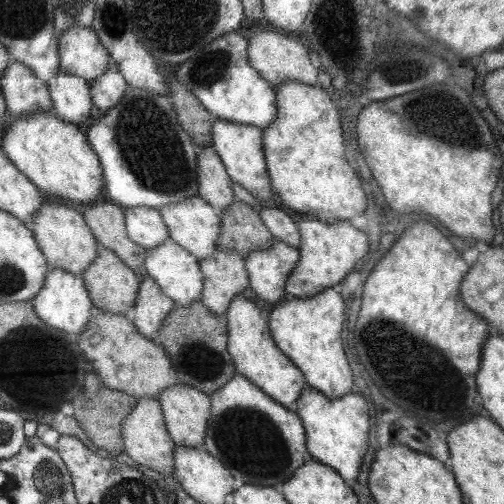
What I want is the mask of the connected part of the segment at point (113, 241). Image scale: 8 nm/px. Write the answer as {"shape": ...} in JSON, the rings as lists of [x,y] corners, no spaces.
{"shape":[[[110,203],[85,206],[80,213],[99,242],[99,246],[116,253],[133,270],[143,271],[147,252],[128,236],[124,208]]]}

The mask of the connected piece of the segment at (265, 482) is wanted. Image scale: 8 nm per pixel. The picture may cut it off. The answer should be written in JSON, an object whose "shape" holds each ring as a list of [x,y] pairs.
{"shape":[[[237,373],[210,396],[211,416],[202,449],[222,461],[233,476],[237,476],[237,486],[249,484],[278,489],[277,484],[284,484],[293,476],[293,471],[309,461],[303,422],[292,409],[274,401],[247,378]]]}

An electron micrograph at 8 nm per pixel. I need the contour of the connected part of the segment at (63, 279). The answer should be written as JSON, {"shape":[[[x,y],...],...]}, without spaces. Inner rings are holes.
{"shape":[[[50,269],[44,286],[31,300],[32,306],[38,317],[51,328],[63,330],[67,334],[77,334],[88,326],[89,318],[93,313],[91,297],[84,284],[83,277],[76,276],[65,269]]]}

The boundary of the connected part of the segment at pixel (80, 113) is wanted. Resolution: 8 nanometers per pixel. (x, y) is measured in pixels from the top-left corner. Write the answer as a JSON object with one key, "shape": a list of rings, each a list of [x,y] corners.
{"shape":[[[58,72],[56,78],[47,81],[46,84],[56,117],[77,126],[81,126],[81,122],[87,122],[91,98],[85,80],[69,73]]]}

